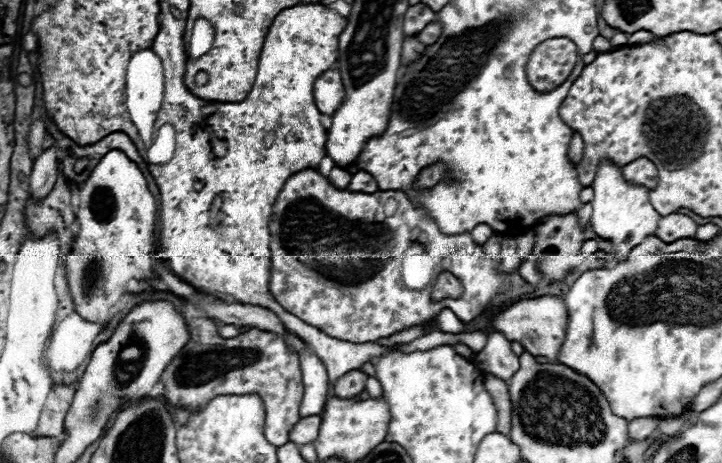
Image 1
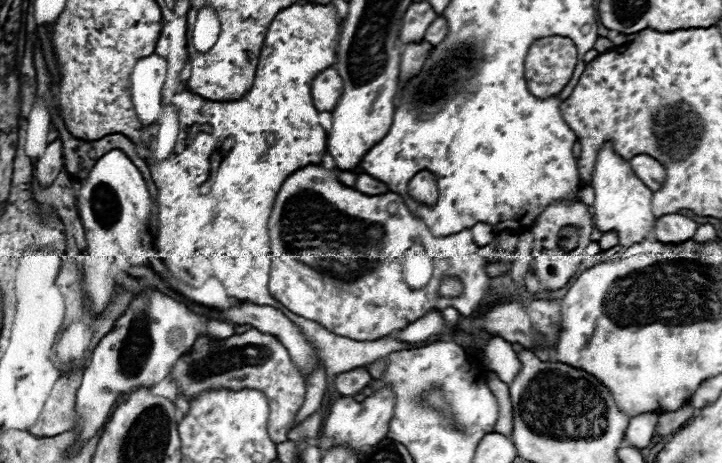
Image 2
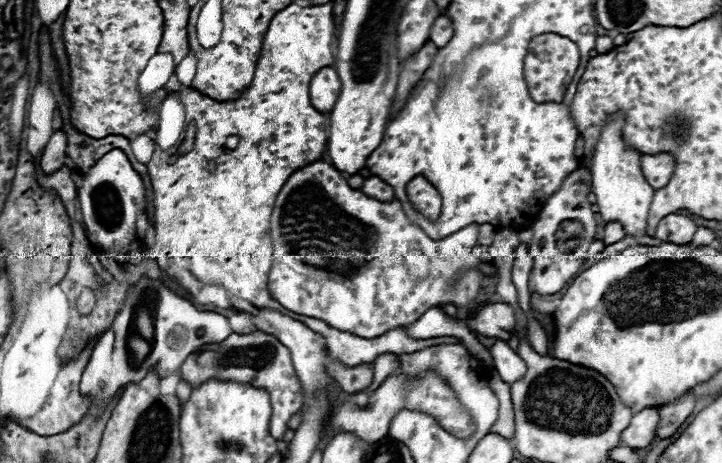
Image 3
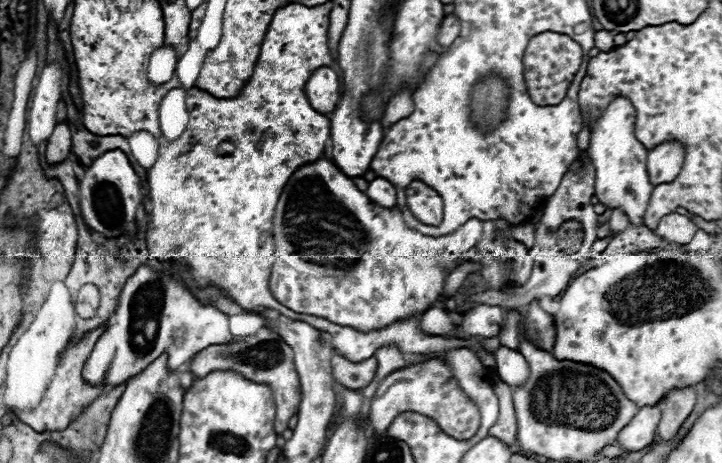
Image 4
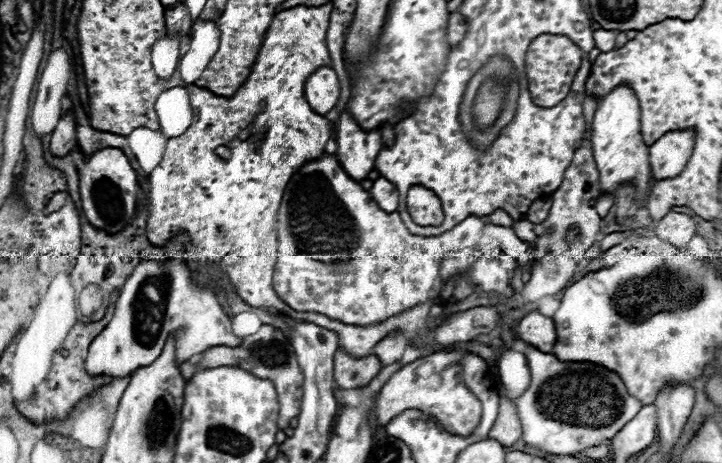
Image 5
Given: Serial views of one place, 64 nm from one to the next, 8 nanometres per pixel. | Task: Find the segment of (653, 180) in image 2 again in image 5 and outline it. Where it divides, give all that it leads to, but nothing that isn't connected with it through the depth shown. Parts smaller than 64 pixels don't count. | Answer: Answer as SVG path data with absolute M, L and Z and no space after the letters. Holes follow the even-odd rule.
M694 128L676 130L666 132L660 140L656 140L656 144L650 146L650 166L654 172L654 180L674 178L684 170L694 150L694 138Z

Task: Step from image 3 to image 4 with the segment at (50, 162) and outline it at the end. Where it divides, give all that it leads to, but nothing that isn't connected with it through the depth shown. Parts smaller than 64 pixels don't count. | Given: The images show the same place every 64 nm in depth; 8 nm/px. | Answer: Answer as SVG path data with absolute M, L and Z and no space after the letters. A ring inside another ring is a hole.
M60 122L50 140L48 140L48 146L46 146L46 160L50 164L58 164L58 162L64 162L66 156L70 154L70 148L72 148L72 132L70 132L70 126L66 122Z

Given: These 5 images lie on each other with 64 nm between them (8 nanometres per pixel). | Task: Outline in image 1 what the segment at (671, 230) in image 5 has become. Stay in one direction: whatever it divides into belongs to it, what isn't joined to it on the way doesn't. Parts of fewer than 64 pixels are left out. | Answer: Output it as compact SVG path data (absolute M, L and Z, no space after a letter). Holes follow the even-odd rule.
M672 212L672 214L660 216L654 236L660 238L662 242L670 244L670 242L676 242L680 238L694 238L696 228L698 228L698 224L692 218L678 214L678 212Z

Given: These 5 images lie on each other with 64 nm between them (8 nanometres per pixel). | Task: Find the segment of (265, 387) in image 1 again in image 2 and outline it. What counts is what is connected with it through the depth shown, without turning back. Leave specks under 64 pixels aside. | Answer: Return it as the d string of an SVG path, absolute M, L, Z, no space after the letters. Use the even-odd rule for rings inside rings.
M248 330L244 334L234 334L226 340L208 340L198 338L190 352L186 352L176 366L172 368L170 376L174 378L178 390L182 390L188 400L200 394L202 390L212 388L254 388L266 394L270 404L270 416L268 416L268 436L280 444L286 442L286 434L292 428L294 416L304 404L306 396L306 384L298 368L294 366L288 350L280 344L280 340L272 334L262 334L258 330Z

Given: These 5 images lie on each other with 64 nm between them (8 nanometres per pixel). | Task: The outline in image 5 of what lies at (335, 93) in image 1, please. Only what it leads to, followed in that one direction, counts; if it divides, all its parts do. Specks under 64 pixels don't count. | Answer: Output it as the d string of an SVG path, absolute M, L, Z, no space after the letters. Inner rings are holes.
M322 66L312 72L304 84L304 96L310 108L318 114L330 112L340 98L340 82L330 66Z

